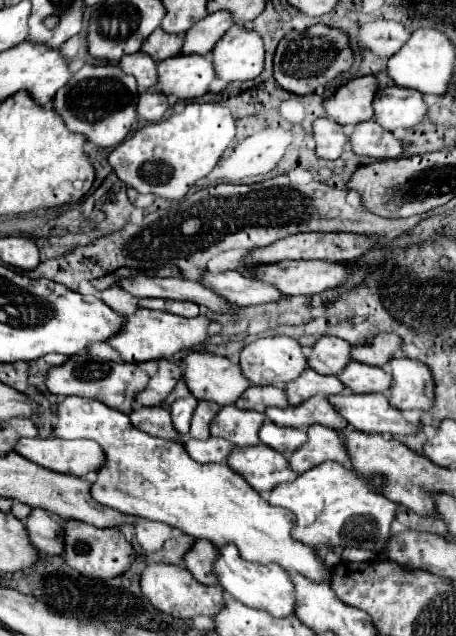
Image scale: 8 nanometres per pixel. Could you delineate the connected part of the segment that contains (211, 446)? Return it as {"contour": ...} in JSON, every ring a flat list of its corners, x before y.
{"contour":[[188,437,184,441,184,447,188,455,200,463,224,463,228,459,228,453,232,453,232,445,226,439,216,437,210,437,206,441,196,441]]}

